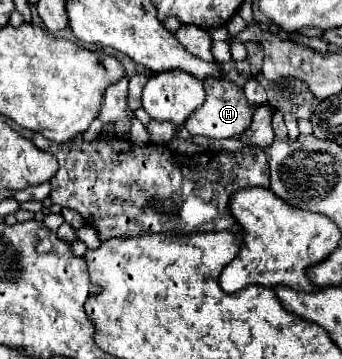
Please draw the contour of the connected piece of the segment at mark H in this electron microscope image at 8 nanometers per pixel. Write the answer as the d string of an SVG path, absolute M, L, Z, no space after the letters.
M207 77L203 83L205 83L207 99L195 113L189 115L189 119L185 121L185 129L191 135L201 135L201 137L211 137L211 139L227 139L227 137L241 135L251 125L251 117L257 105L249 105L243 89L239 89L229 79Z

